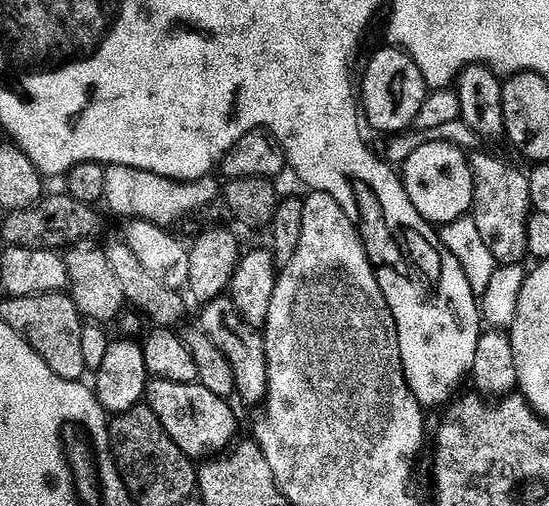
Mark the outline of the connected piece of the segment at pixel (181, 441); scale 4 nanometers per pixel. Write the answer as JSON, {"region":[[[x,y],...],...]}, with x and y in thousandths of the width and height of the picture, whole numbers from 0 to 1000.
{"region":[[[281,749],[268,767],[268,800],[281,814],[308,877],[352,913],[408,895],[432,854],[434,824],[412,792],[359,755],[313,759],[310,751]]]}

